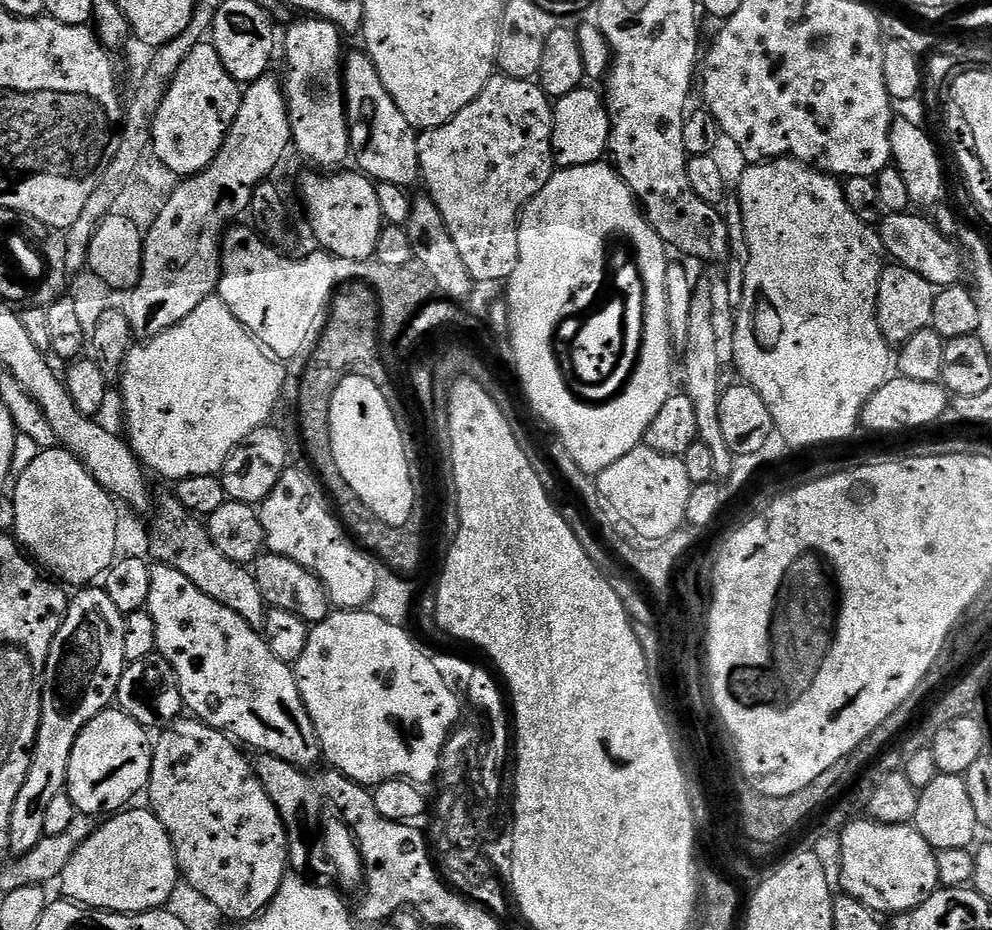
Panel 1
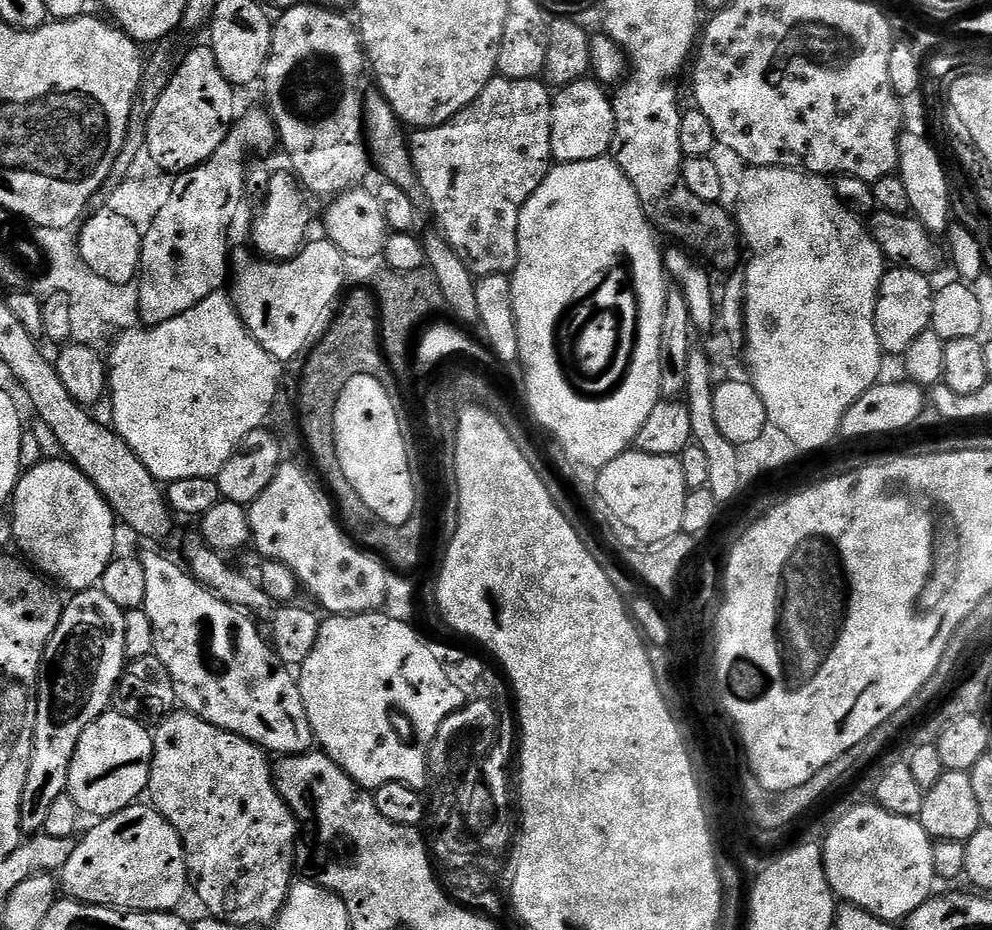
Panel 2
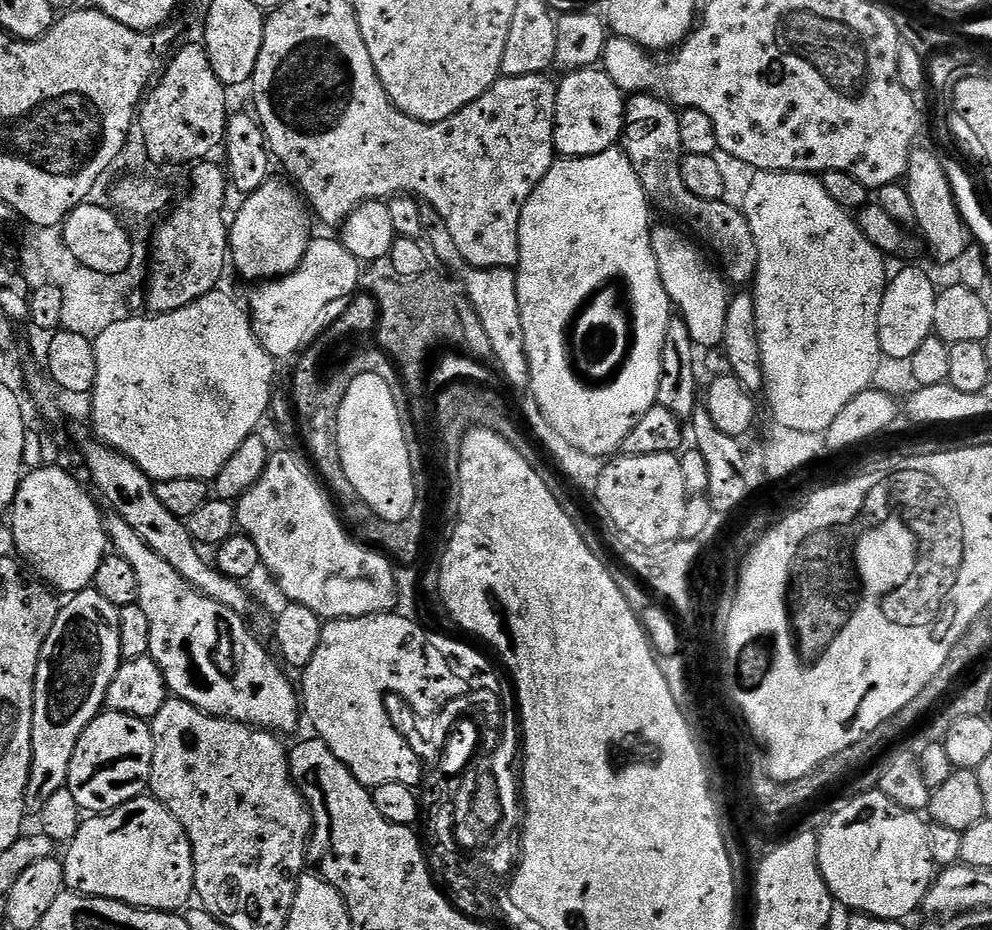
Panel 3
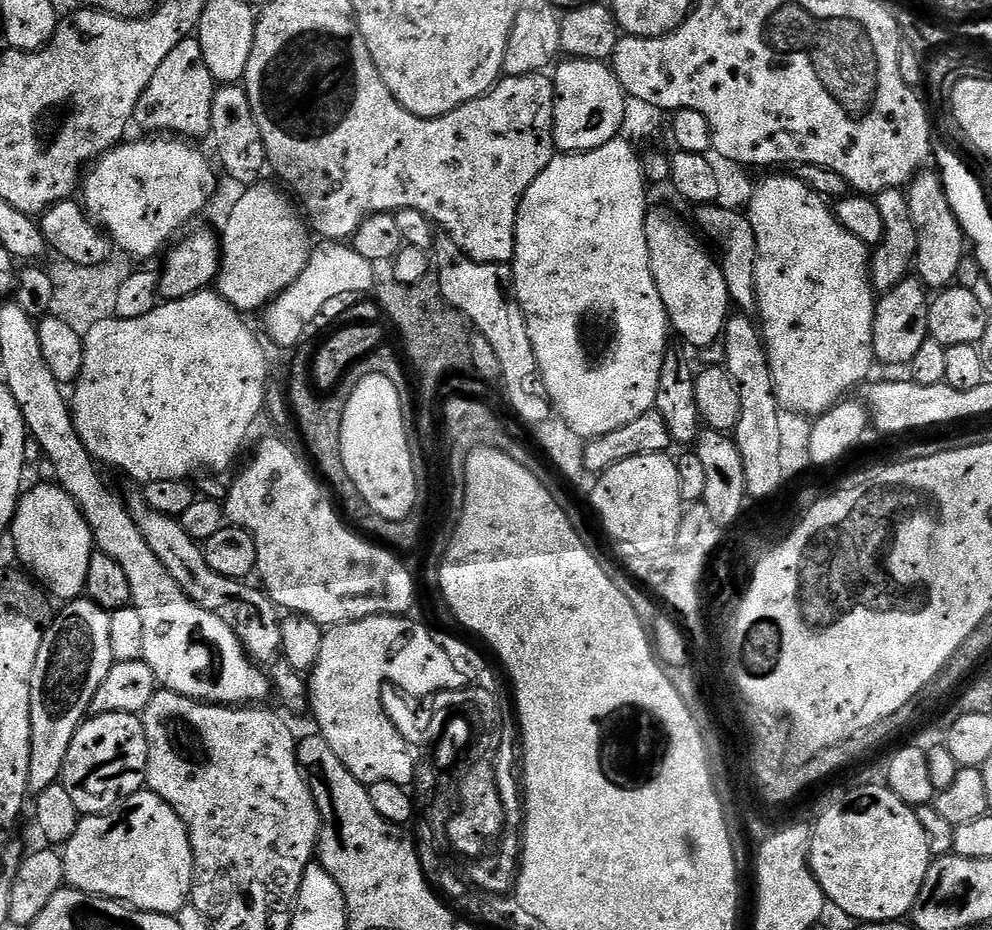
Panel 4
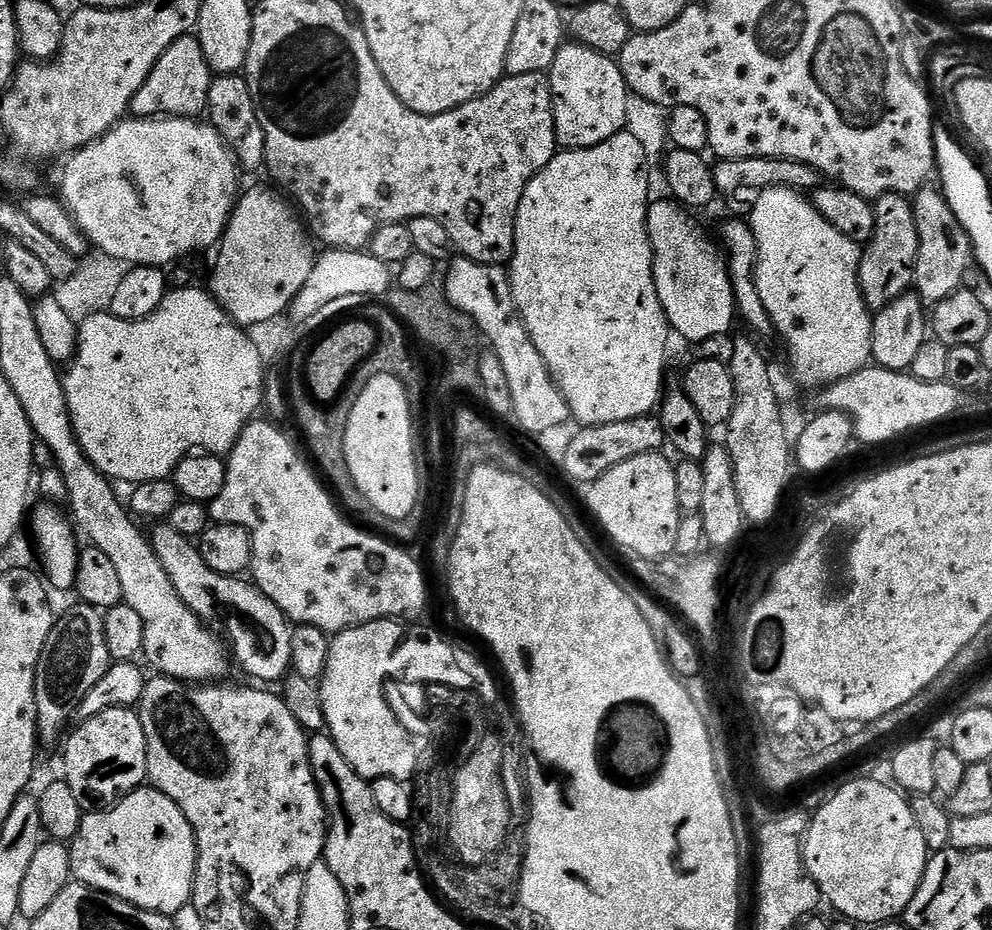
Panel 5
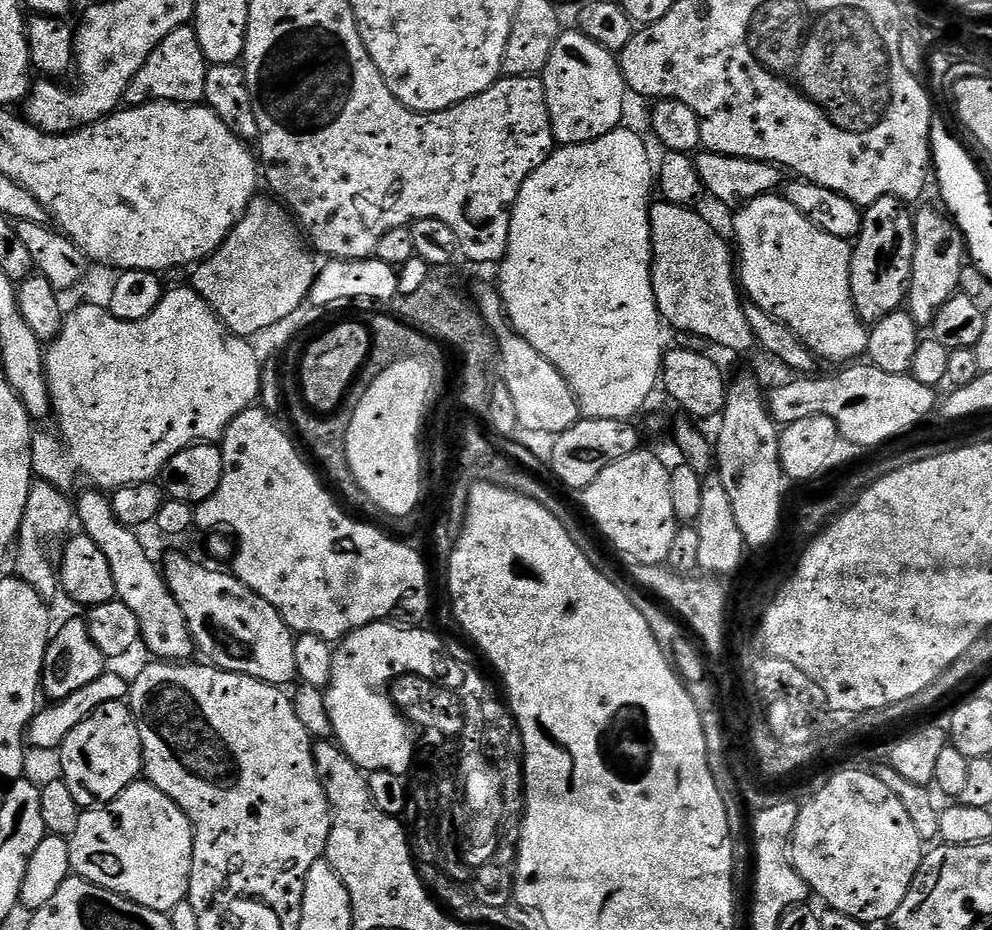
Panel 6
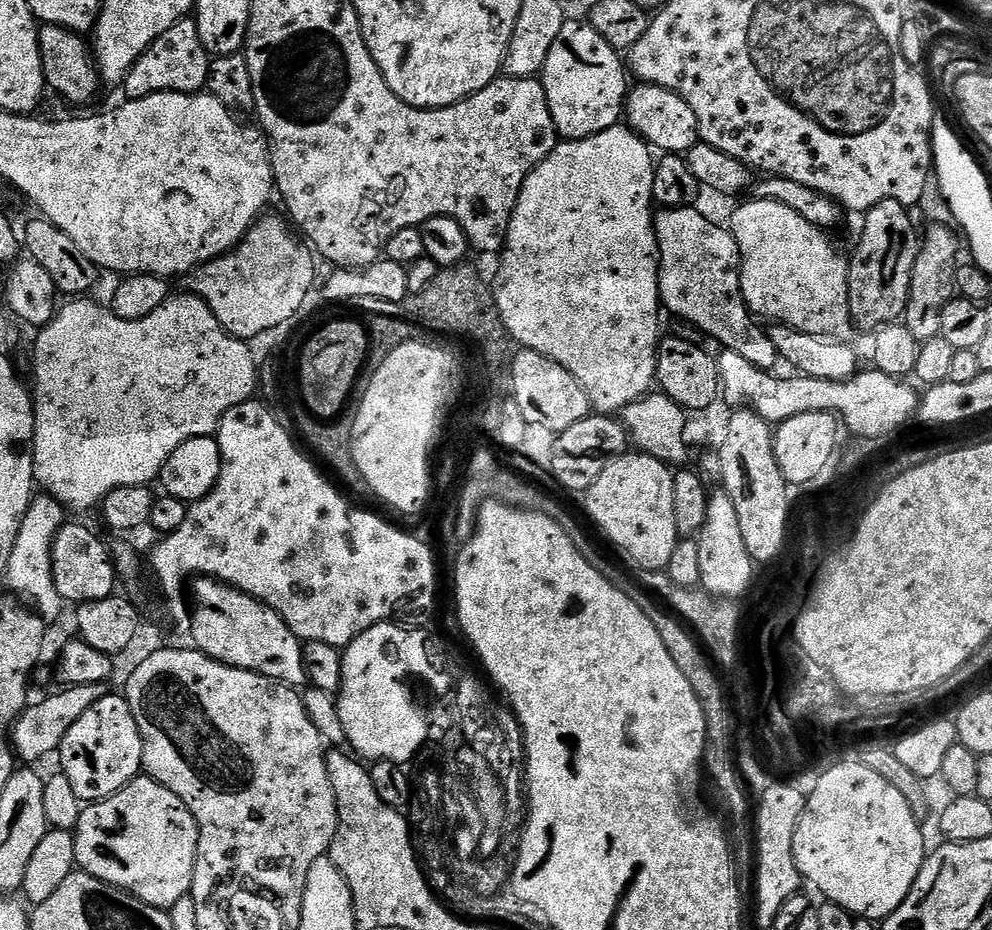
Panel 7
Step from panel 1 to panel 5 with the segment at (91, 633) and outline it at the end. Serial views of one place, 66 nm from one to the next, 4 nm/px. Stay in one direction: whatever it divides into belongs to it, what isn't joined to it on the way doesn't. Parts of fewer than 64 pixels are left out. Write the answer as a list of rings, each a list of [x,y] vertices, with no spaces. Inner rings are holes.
[[[77,603],[77,608],[61,615],[46,638],[42,658],[36,667],[36,726],[41,741],[52,744],[60,736],[60,731],[76,714],[76,708],[90,694],[90,689],[98,683],[98,678],[106,674],[109,666],[104,617],[95,608]]]

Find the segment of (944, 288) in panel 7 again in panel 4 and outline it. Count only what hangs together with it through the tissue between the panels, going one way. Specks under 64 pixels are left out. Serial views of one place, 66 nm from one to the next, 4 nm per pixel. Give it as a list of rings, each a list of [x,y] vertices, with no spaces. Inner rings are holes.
[[[921,170],[916,173],[906,191],[910,202],[910,218],[914,218],[914,226],[918,234],[918,250],[914,265],[915,275],[929,290],[947,288],[958,274],[959,263],[966,256],[966,237],[960,228],[959,220],[947,201],[946,190],[939,171]]]

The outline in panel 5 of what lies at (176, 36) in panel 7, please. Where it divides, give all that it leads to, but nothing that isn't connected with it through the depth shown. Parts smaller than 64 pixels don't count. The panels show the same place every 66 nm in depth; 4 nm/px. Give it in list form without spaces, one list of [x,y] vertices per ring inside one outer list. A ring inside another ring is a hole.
[[[189,34],[178,38],[178,42],[174,42],[162,58],[158,58],[154,70],[150,70],[150,78],[142,82],[142,90],[134,94],[130,105],[131,115],[136,118],[161,114],[199,117],[208,107],[213,75],[212,68],[206,62],[206,54],[202,54],[199,35]]]

